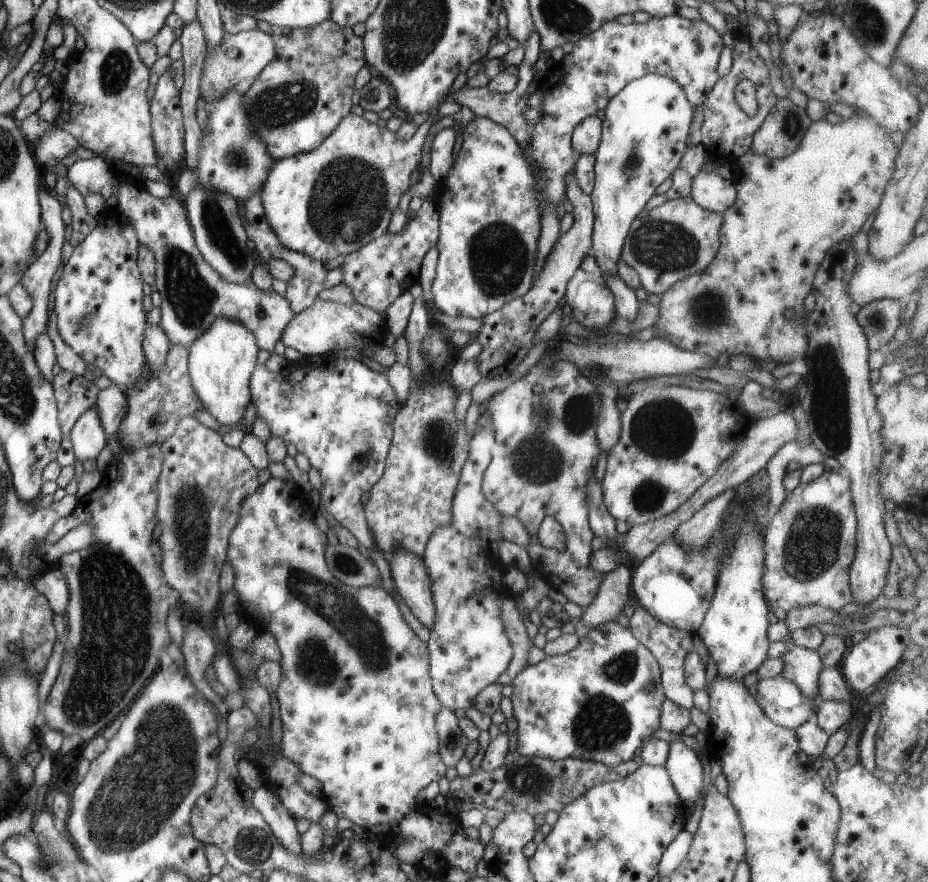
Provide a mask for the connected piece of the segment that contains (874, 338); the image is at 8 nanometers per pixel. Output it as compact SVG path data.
M878 299L862 305L855 314L858 324L866 333L869 351L887 350L894 342L893 336L902 324L900 309L906 299Z

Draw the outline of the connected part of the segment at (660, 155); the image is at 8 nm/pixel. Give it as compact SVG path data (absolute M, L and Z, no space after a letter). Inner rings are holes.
M650 73L629 82L604 109L601 122L601 141L595 152L595 185L591 192L595 219L593 222L592 250L604 276L617 274L617 262L621 258L630 225L636 215L642 214L645 204L651 200L654 190L672 175L684 156L686 138L690 132L695 108L690 104L687 94L675 80Z

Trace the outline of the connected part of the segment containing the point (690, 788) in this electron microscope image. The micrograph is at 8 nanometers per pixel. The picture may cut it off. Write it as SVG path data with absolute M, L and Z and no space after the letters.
M680 739L674 740L670 743L664 766L680 798L685 803L697 802L703 791L704 772L695 750Z

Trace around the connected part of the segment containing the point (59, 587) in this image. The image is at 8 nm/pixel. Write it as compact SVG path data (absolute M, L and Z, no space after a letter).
M60 569L47 570L43 574L37 574L34 586L42 594L47 595L54 612L64 615L66 602L69 599L69 590L67 580Z

